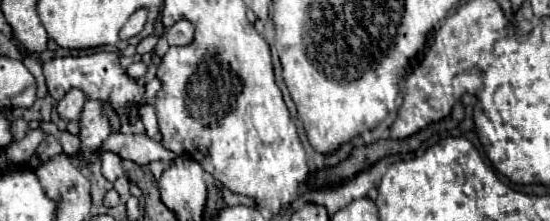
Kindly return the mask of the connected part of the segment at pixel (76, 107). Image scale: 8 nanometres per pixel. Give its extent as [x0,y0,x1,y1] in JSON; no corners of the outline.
[57,90,85,120]

